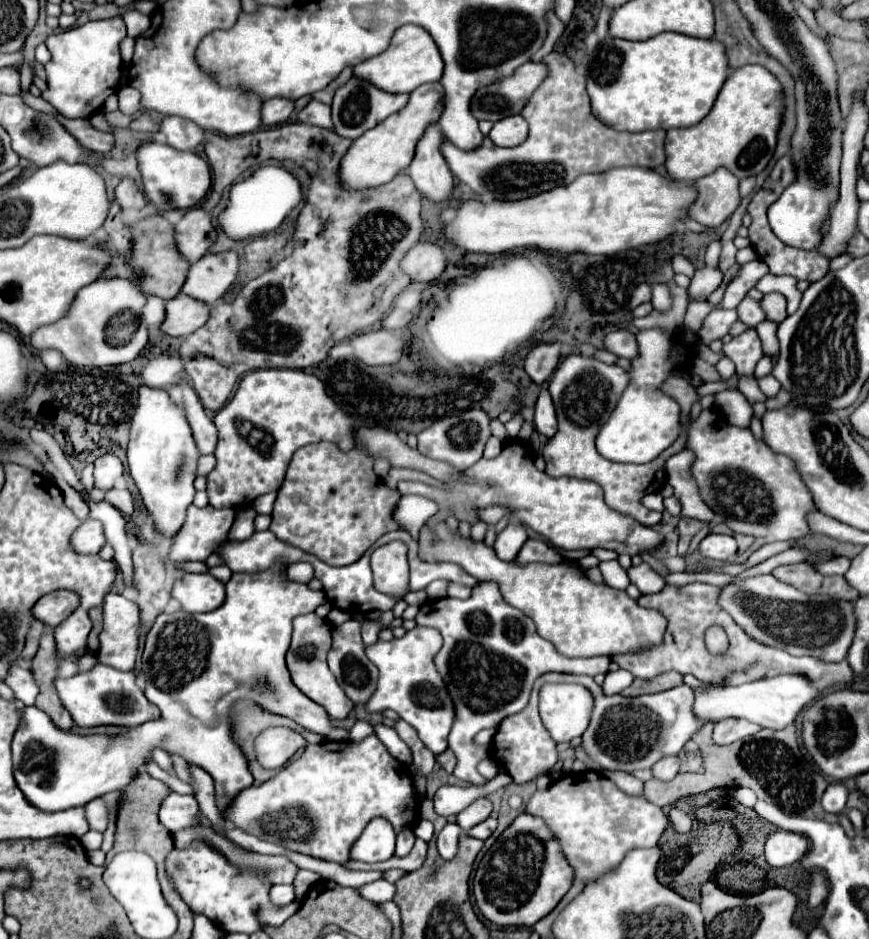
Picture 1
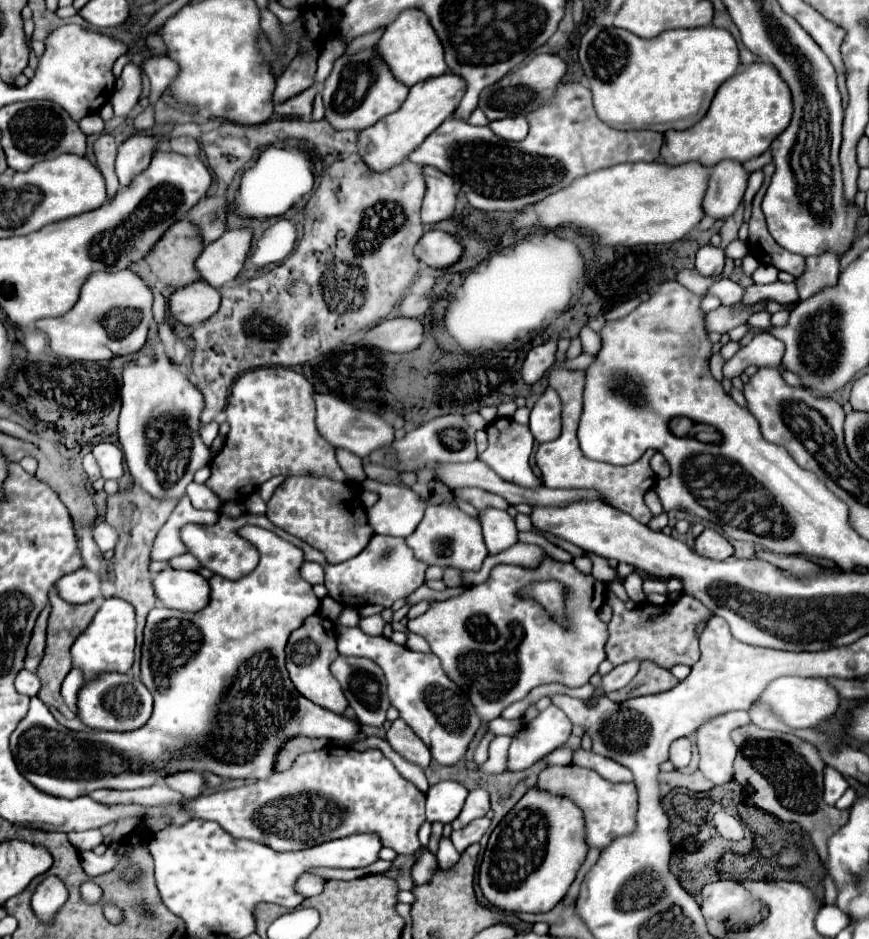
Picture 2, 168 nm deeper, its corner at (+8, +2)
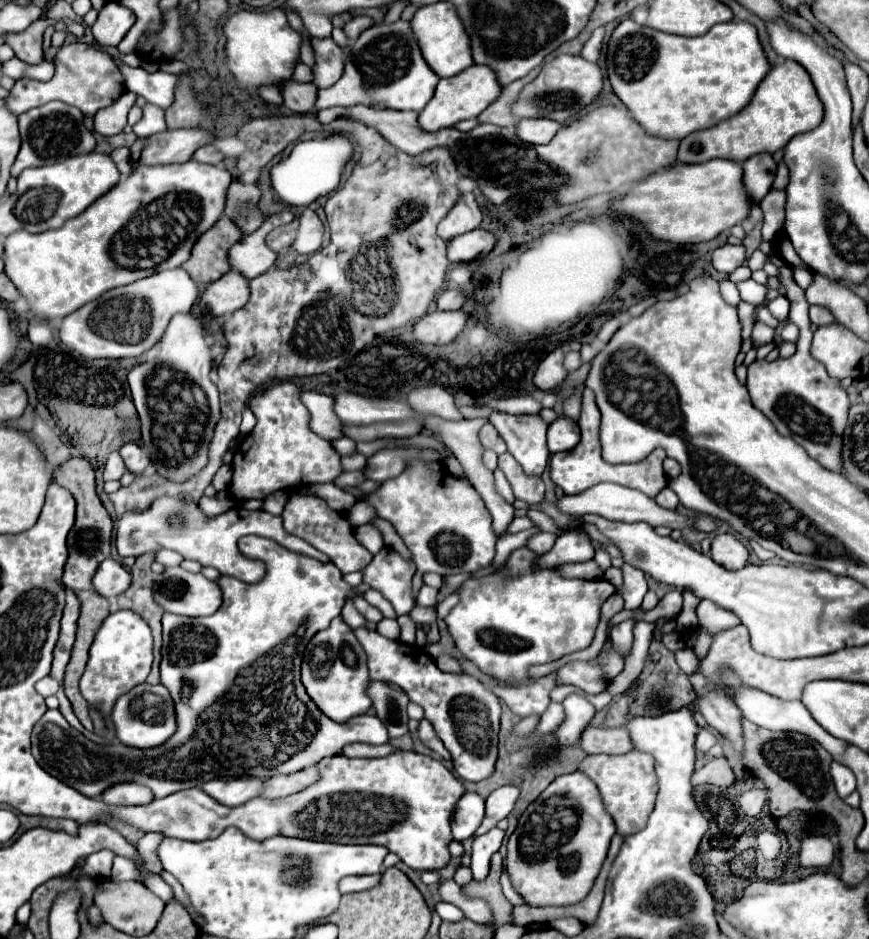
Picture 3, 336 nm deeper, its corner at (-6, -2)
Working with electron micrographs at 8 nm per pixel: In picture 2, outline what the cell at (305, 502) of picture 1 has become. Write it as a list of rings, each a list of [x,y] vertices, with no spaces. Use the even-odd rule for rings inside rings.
[[[287,476],[267,502],[267,516],[275,526],[323,552],[329,564],[339,564],[357,556],[373,536],[359,496],[361,486],[355,482],[335,482],[329,476]]]

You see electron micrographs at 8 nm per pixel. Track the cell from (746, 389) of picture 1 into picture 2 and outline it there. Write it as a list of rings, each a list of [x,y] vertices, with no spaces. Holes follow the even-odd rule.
[[[767,332],[757,334],[745,348],[741,348],[725,366],[723,366],[723,376],[733,380],[745,372],[747,366],[777,366],[779,364],[779,354],[783,352],[783,344],[769,336]]]

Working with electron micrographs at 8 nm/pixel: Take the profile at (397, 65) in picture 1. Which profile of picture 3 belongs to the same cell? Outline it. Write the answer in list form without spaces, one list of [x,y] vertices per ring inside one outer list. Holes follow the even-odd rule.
[[[435,2],[435,4],[419,8],[411,20],[411,26],[427,64],[437,72],[437,76],[449,78],[463,72],[465,68],[473,64],[471,42],[467,40],[467,32],[463,32],[463,24],[451,2]]]

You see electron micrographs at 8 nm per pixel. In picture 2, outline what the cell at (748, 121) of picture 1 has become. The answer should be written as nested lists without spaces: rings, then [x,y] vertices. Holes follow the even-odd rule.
[[[755,62],[747,70],[731,76],[717,90],[709,112],[687,130],[667,130],[661,158],[669,166],[699,162],[715,166],[721,160],[747,162],[769,150],[771,142],[789,126],[793,112],[791,92],[771,64]]]

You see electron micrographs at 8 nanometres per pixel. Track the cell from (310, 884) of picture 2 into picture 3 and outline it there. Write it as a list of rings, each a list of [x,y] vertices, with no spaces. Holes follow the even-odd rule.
[[[381,872],[373,874],[373,876],[347,876],[339,882],[339,890],[341,890],[341,894],[347,894],[347,892],[359,892],[359,890],[375,888],[375,886],[379,886],[381,876],[383,876]]]

